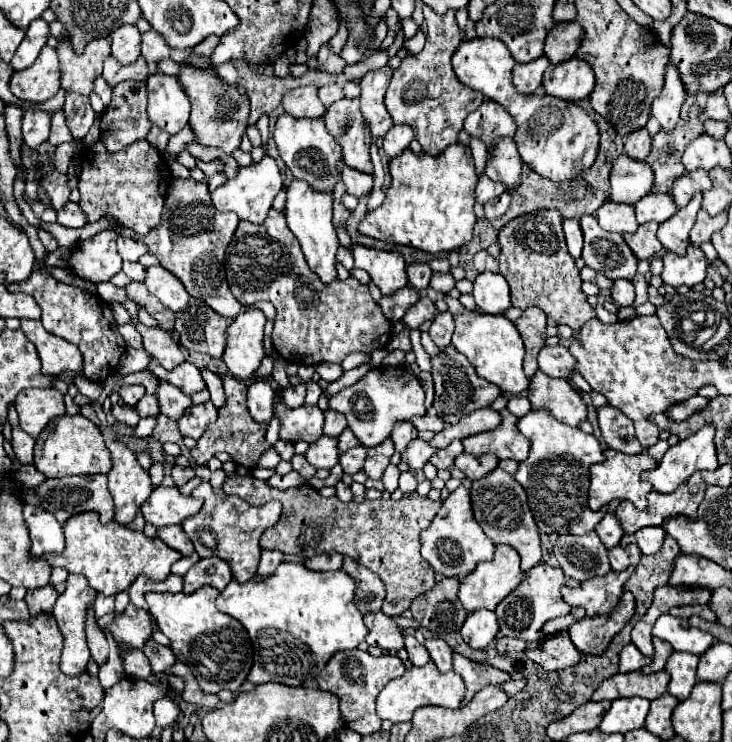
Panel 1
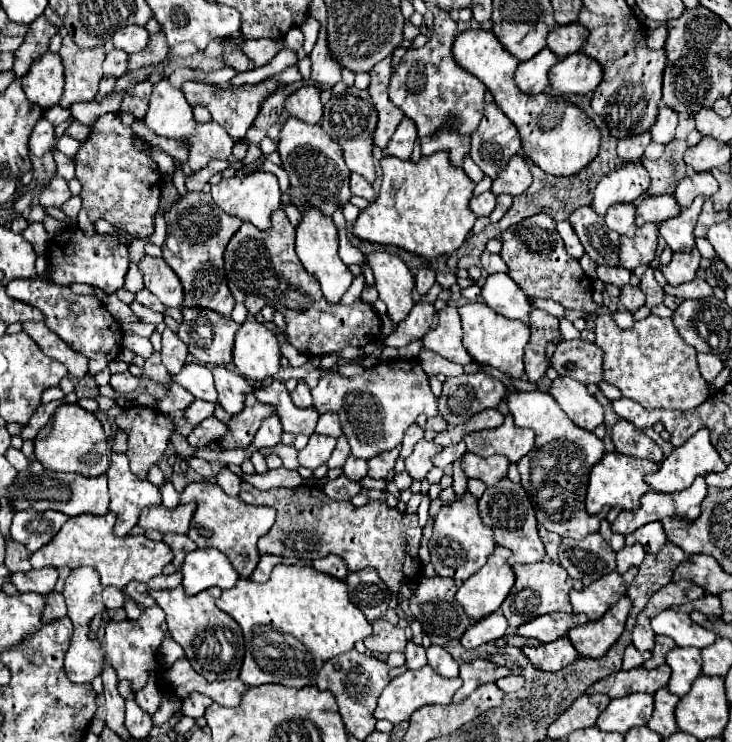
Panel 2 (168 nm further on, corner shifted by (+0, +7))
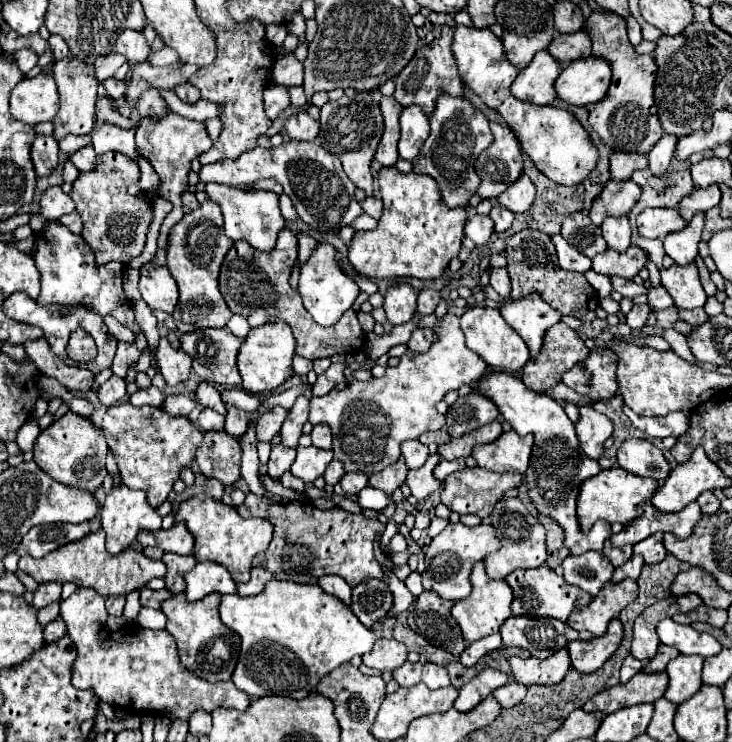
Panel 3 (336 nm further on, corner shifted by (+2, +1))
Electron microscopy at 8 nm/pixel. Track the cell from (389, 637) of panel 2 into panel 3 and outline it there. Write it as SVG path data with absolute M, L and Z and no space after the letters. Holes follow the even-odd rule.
M378 639L372 653L362 657L362 663L376 671L394 671L406 661L406 645L396 639Z

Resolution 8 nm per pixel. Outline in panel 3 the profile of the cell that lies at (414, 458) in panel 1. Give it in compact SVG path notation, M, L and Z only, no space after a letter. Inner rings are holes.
M430 455L428 463L416 471L408 471L406 477L406 485L410 487L412 495L418 501L424 501L426 497L430 497L436 489L440 489L440 481L432 475L434 467L440 463L440 455Z

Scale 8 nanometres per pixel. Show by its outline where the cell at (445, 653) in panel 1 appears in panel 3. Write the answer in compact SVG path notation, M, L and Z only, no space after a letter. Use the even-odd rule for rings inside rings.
M424 663L424 675L422 681L428 685L428 689L442 689L450 685L448 673L444 671L444 667L434 665L434 663Z

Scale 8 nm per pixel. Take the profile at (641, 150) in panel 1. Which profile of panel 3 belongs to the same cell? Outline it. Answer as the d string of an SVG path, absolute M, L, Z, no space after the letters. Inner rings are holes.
M612 153L610 155L610 177L612 179L630 179L636 169L646 169L648 157L634 153Z

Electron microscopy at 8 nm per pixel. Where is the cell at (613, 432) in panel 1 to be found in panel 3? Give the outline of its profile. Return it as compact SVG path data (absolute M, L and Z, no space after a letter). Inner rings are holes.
M626 439L618 451L618 465L634 475L664 481L670 475L670 465L662 451L644 439Z

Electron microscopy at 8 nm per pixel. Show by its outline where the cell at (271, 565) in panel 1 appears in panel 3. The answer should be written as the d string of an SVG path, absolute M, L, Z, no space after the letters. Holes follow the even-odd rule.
M254 567L250 581L244 583L244 585L240 583L236 593L238 593L238 595L256 595L256 593L262 593L264 585L266 585L272 577L274 577L274 575L272 575L270 571L264 571L262 567Z

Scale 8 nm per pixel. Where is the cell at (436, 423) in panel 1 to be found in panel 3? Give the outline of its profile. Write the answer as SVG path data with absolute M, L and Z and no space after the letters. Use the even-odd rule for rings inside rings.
M440 429L440 431L434 431L434 433L422 435L422 437L420 437L420 443L424 443L424 445L430 445L430 443L444 445L444 443L448 443L450 439L452 439L452 437L448 435L448 431L446 431L446 429Z

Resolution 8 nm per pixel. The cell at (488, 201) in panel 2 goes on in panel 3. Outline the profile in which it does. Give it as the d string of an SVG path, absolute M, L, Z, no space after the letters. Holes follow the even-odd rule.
M476 215L474 219L470 219L470 221L466 223L464 233L466 233L466 237L470 237L476 245L484 247L484 245L488 245L490 235L494 233L494 223L492 223L490 217Z

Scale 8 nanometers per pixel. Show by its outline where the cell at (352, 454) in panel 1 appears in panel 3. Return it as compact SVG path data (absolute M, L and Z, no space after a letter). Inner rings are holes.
M344 475L340 481L340 487L344 489L346 495L358 495L364 487L368 487L368 477L366 475Z

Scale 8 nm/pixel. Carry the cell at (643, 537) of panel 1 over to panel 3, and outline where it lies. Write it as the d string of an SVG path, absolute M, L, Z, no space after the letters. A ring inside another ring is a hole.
M652 535L652 537L636 543L636 545L634 545L634 553L636 553L636 555L642 555L648 565L660 563L660 561L666 557L666 549L664 549L664 545L662 545L662 537L664 537L664 535Z

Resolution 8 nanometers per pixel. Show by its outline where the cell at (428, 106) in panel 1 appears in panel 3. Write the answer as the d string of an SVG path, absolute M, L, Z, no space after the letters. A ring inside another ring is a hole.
M444 25L442 27L442 37L434 39L430 45L422 45L416 55L412 57L412 63L408 63L408 67L404 67L404 71L400 71L400 75L396 77L396 93L394 99L398 103L402 103L402 107L406 105L420 105L422 111L426 115L432 113L432 107L436 105L436 99L442 93L450 93L456 97L464 95L462 89L462 81L458 75L458 67L452 55L452 39L454 39L454 29Z

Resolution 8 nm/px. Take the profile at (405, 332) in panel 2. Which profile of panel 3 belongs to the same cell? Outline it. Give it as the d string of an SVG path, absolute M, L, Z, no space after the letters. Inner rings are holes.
M414 329L410 341L406 343L408 349L416 353L426 353L434 343L434 331L432 329Z

